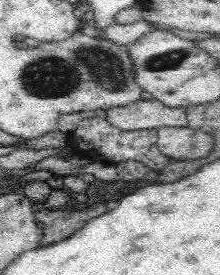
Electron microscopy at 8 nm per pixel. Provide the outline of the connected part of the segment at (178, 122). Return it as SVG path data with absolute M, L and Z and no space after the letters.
M154 98L140 99L123 107L109 108L105 116L112 126L126 131L187 126L185 109L166 106Z

